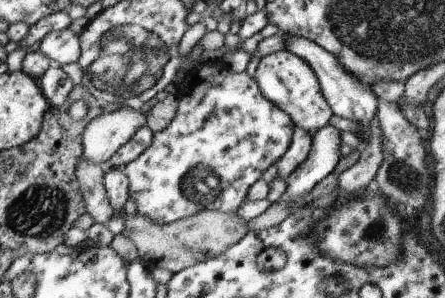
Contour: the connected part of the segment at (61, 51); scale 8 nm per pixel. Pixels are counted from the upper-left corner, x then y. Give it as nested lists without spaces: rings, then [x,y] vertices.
[[[68,27],[60,31],[48,32],[41,39],[38,50],[50,58],[54,67],[69,62],[77,62],[80,55],[78,36]]]

